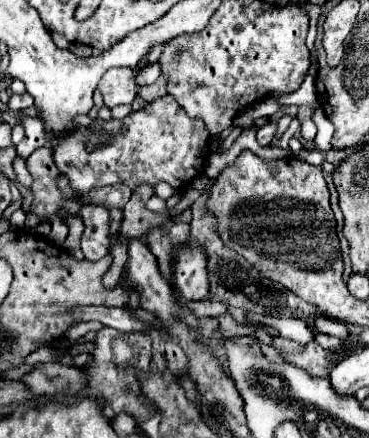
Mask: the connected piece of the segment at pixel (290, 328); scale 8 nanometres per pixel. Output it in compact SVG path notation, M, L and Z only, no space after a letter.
M245 312L246 318L252 322L262 322L268 326L277 329L283 338L297 341L301 344L307 344L314 340L315 334L304 320L276 318L268 314L258 314L254 312Z

